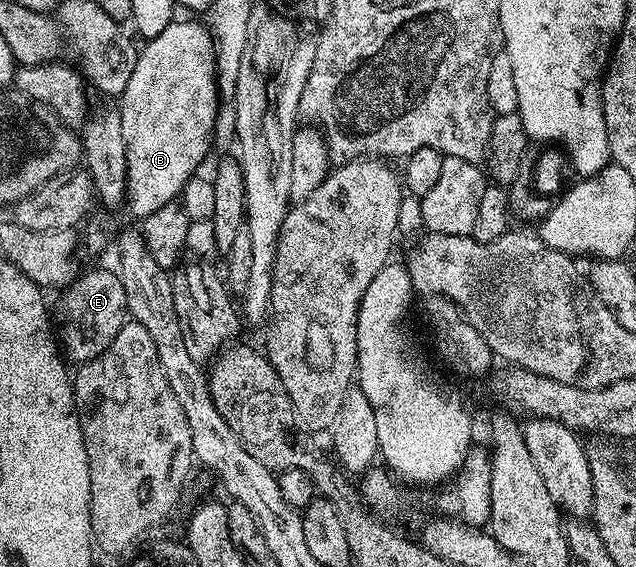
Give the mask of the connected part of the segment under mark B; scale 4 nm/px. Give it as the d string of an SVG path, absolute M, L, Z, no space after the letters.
M170 22L158 37L147 40L143 46L139 48L129 83L118 96L122 141L126 141L126 208L136 221L144 220L155 210L173 202L185 184L201 170L199 167L203 165L208 150L214 147L216 112L221 107L216 89L215 45L211 30L204 23Z

